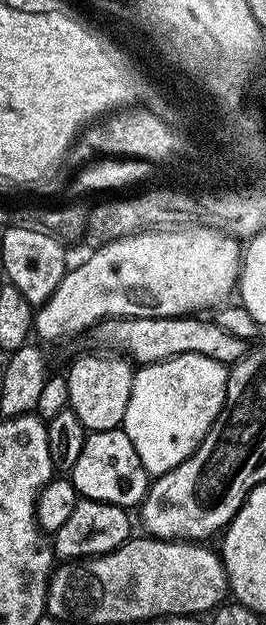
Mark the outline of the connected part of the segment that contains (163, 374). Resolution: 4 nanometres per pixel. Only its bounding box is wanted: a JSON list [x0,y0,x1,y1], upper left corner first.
[122,353,228,475]

